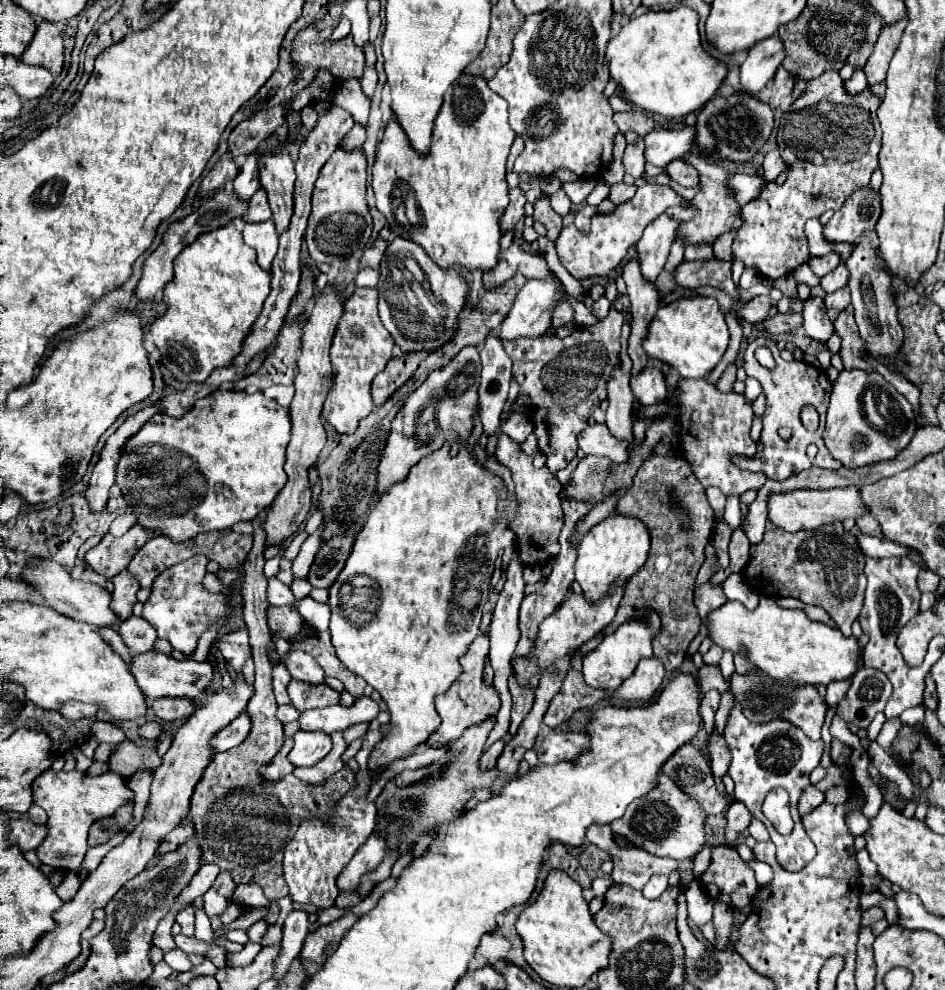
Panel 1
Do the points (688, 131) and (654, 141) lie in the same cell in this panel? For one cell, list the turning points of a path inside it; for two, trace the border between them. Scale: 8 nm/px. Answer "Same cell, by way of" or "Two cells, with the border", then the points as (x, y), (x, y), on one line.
Same cell, by way of (671, 139)

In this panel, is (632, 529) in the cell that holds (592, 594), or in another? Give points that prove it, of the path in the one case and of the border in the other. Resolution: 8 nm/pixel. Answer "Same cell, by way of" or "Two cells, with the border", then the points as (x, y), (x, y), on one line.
Same cell, by way of (595, 592), (600, 584), (621, 540)

